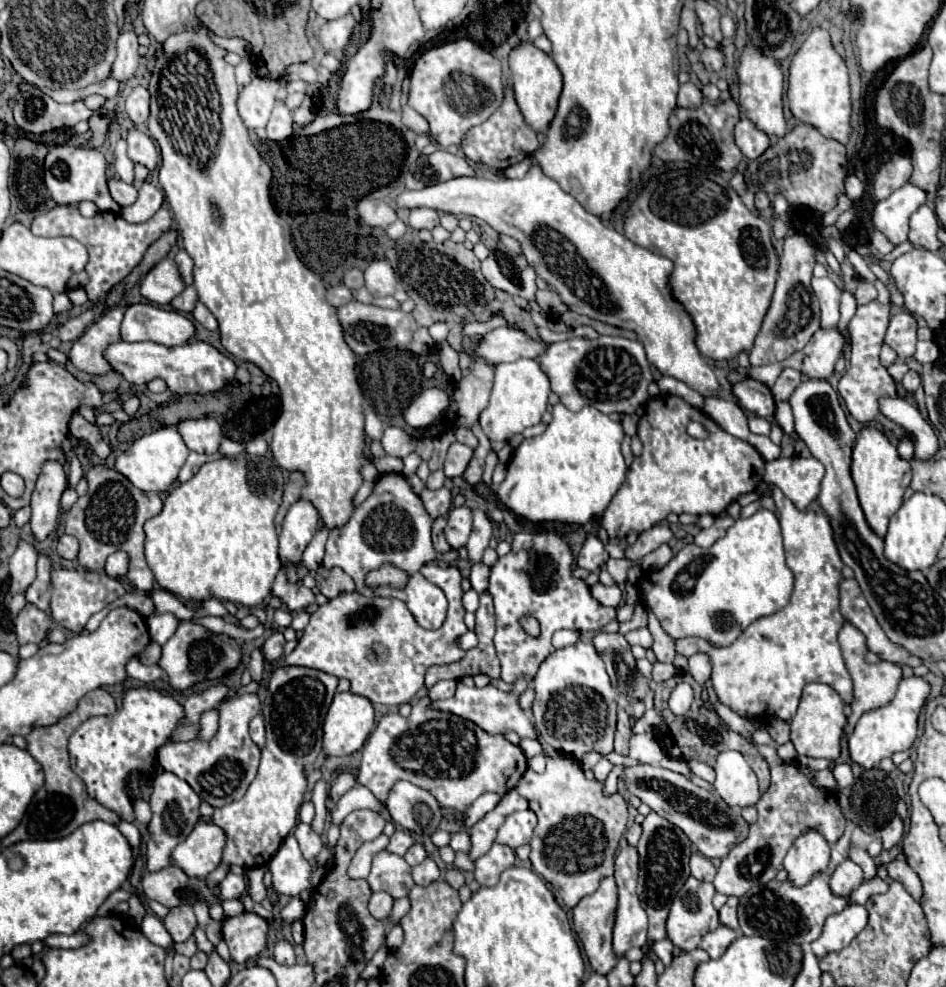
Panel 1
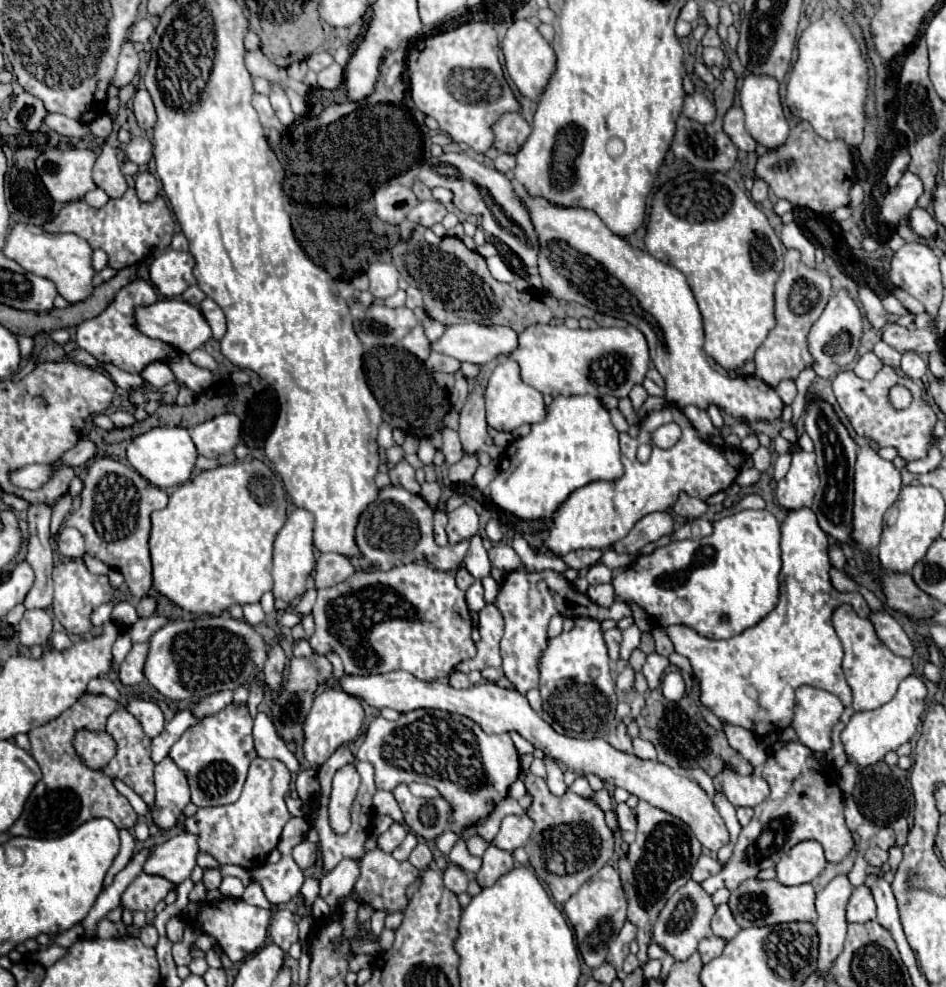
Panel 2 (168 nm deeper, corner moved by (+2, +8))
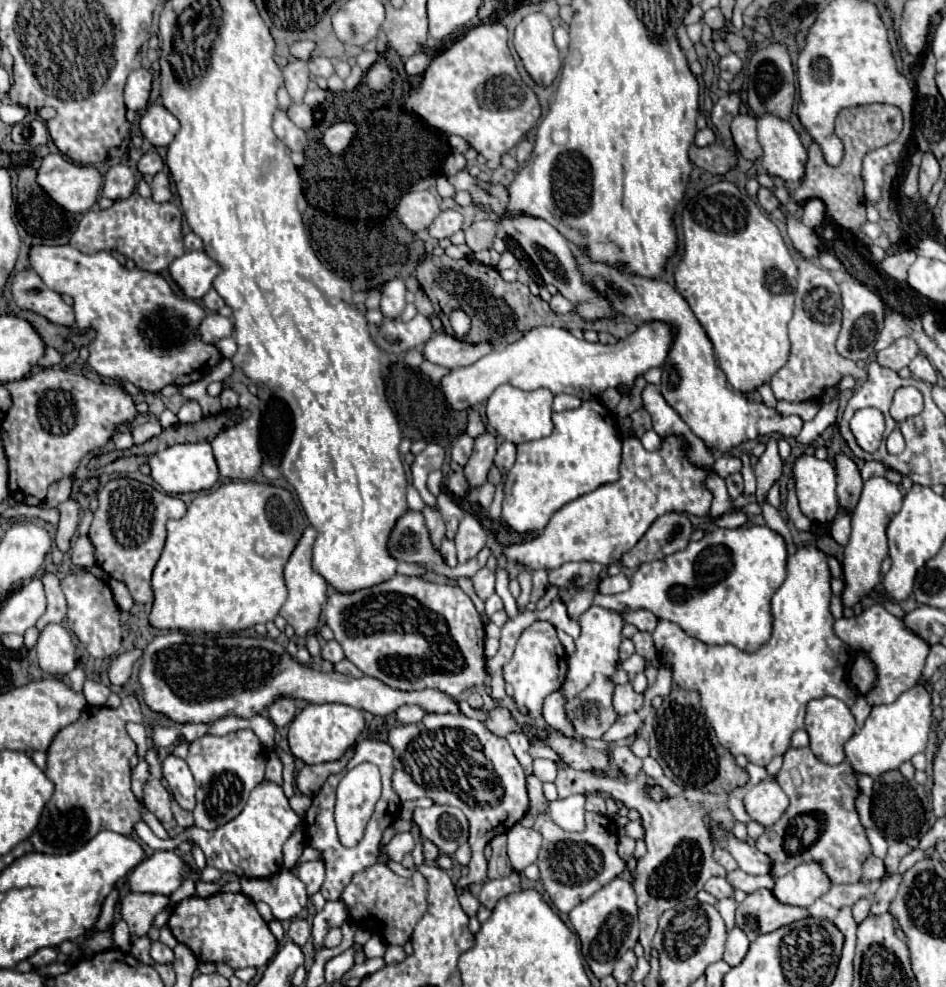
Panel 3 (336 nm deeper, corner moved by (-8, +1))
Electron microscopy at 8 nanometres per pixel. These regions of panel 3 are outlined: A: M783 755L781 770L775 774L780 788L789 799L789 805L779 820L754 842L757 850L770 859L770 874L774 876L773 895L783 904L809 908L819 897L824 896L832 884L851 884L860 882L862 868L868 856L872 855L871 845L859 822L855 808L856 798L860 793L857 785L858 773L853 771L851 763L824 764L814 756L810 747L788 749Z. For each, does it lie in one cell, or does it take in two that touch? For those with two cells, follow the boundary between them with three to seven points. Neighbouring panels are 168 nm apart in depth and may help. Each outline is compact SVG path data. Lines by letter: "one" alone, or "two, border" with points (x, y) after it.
A: two, border (775, 879), (787, 873), (798, 863), (814, 859), (822, 864), (824, 872), (832, 883)

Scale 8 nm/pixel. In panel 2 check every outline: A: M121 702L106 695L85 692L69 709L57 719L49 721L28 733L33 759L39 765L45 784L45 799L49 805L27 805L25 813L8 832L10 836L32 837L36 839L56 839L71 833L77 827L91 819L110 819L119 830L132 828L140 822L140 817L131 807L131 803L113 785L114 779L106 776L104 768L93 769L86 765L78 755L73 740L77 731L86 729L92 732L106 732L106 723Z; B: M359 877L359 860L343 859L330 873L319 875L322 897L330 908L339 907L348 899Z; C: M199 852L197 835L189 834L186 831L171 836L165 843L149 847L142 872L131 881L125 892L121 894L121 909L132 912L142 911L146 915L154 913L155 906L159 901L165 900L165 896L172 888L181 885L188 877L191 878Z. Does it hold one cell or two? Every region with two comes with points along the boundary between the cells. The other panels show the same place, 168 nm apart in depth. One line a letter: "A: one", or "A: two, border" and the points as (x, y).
A: one
B: one
C: two, border (142, 872), (162, 876), (174, 886)

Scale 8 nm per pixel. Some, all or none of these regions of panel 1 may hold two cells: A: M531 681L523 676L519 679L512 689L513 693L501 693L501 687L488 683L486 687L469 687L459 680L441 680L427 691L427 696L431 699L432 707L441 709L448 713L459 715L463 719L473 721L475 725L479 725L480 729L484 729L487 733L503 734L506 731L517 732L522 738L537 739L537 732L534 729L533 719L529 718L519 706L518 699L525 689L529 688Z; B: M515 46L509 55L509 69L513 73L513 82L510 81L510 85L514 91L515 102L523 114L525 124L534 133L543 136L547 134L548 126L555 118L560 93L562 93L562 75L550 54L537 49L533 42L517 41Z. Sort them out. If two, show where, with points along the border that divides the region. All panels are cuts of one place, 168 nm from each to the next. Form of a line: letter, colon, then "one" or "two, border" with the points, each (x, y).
A: two, border (457, 681), (455, 683), (455, 690), (449, 698), (432, 702)
B: one

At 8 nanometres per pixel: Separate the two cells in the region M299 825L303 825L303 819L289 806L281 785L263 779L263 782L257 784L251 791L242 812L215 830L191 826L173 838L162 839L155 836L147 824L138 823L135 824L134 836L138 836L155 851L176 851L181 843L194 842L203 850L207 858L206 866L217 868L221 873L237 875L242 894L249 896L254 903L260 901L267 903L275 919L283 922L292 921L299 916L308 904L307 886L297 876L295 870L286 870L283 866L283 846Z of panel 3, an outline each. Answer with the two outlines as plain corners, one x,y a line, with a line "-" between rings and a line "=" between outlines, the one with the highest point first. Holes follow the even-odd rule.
263,779
263,782
251,791
242,812
215,830
191,826
173,838
162,839
155,836
147,824
138,823
135,824
134,836
138,836
155,851
176,851
181,843
194,842
203,850
207,858
206,866
217,868
221,873
232,873
239,878
263,879
284,869
283,846
299,825
303,825
303,819
289,806
281,785
=
282,869
267,878
239,878
239,881
242,894
249,896
254,903
267,903
280,922
292,921
307,908
307,886
295,870

